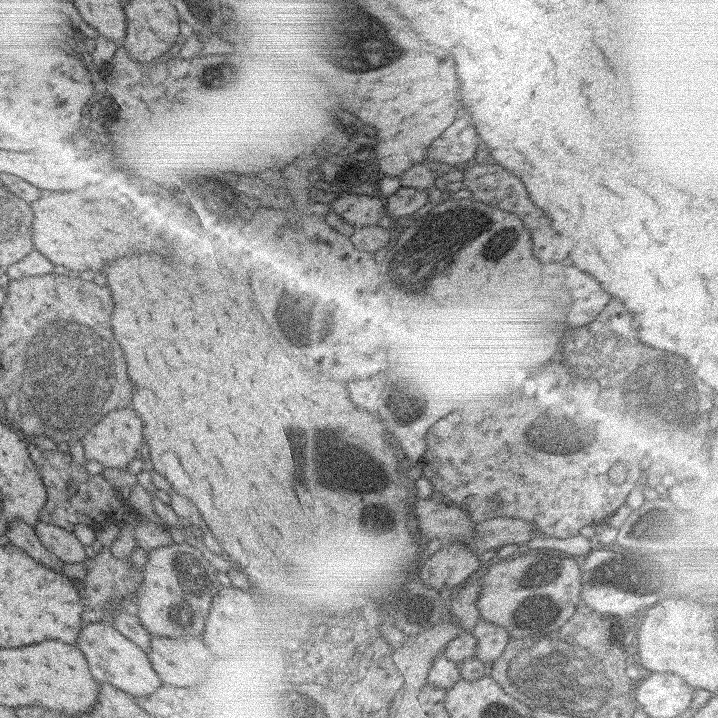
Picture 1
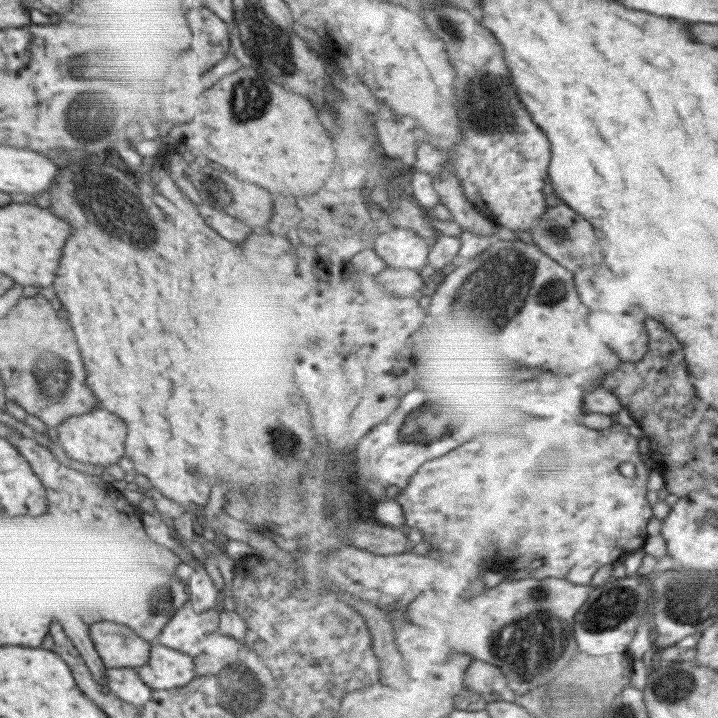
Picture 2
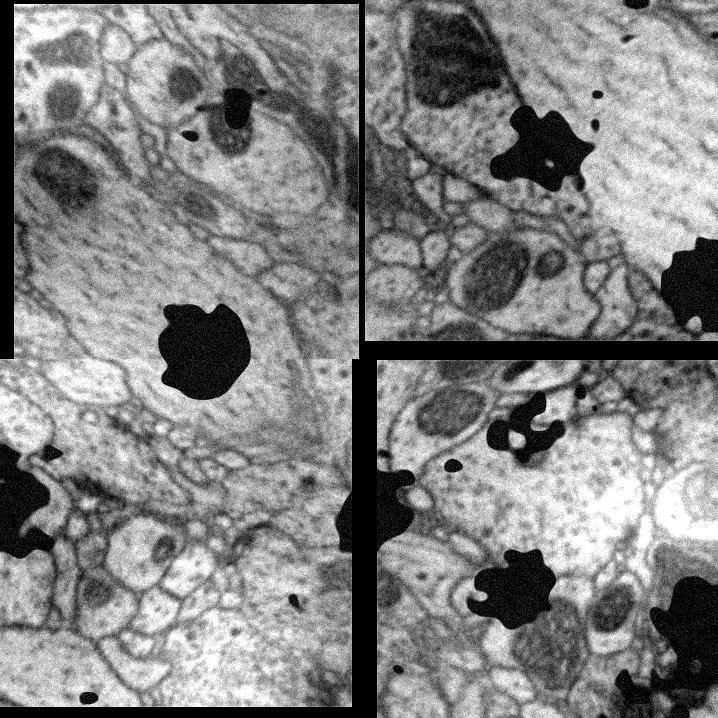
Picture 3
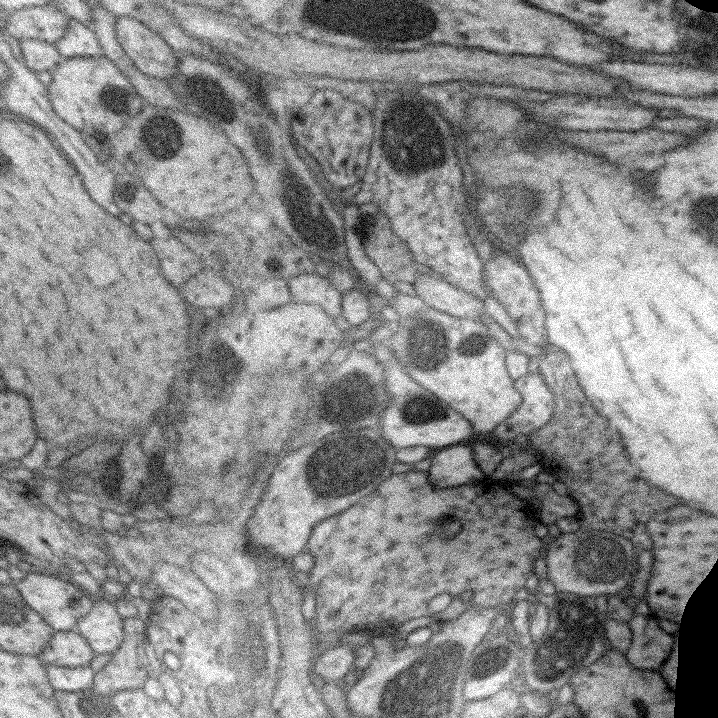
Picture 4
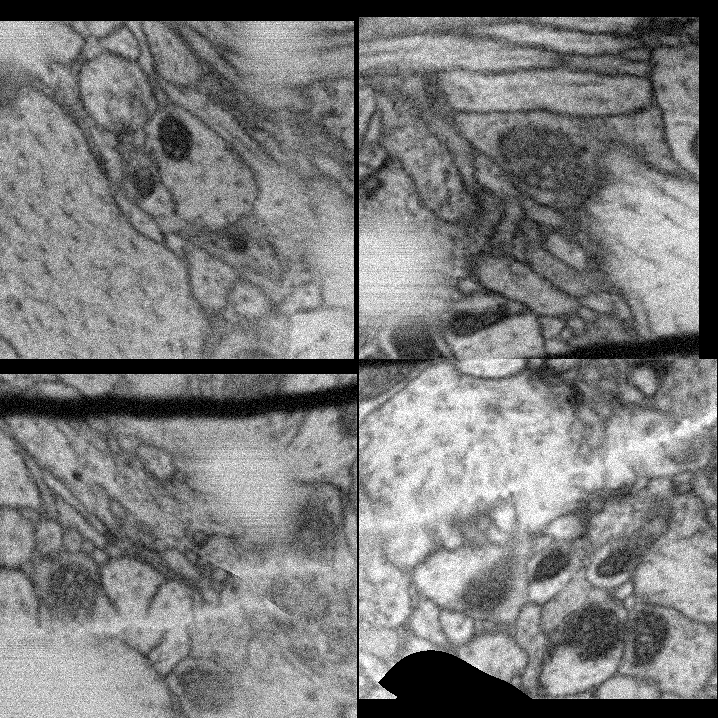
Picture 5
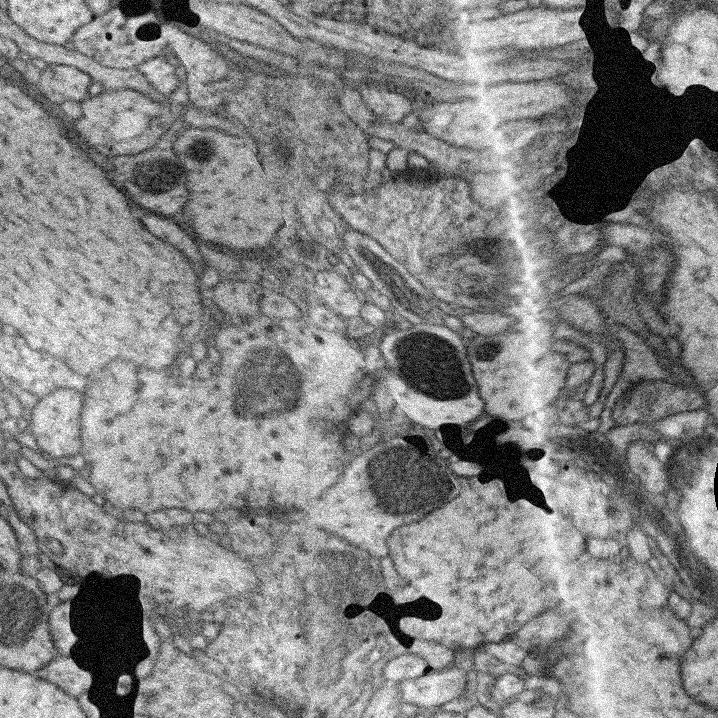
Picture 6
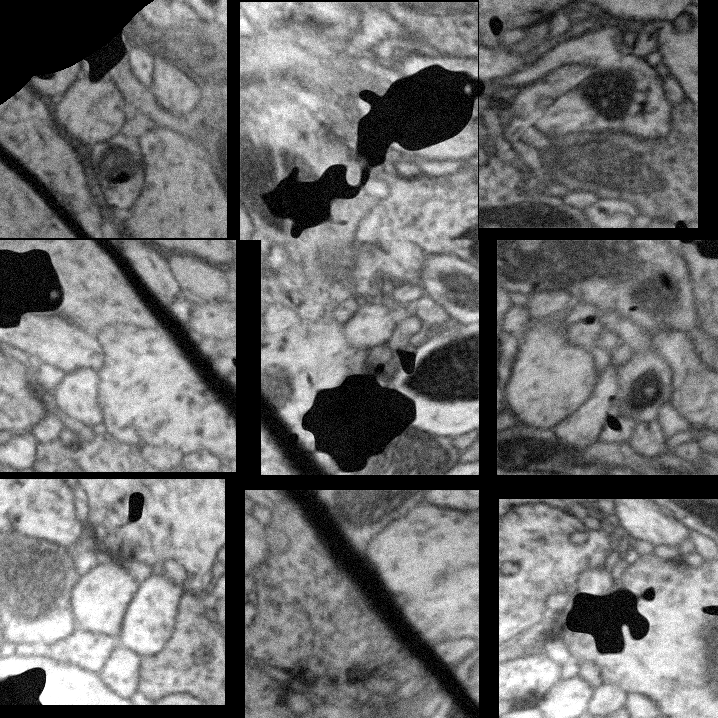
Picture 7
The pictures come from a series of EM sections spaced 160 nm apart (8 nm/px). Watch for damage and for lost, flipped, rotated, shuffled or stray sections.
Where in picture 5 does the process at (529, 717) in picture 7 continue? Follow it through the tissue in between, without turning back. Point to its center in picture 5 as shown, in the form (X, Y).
(491, 661)

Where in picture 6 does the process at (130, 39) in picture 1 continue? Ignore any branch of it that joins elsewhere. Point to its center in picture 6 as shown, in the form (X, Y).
(124, 125)

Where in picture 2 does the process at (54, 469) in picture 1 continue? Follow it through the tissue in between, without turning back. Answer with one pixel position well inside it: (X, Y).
(99, 518)

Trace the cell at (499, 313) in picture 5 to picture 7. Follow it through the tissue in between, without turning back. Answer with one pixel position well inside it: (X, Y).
(550, 384)

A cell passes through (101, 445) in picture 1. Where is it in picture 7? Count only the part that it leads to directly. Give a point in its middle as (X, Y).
(77, 397)

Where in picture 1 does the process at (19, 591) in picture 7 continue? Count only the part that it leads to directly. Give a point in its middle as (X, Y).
(177, 663)

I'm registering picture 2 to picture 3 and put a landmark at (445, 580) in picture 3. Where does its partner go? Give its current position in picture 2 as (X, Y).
(407, 596)

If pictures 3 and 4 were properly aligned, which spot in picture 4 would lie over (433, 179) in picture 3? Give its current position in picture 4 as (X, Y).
(362, 227)

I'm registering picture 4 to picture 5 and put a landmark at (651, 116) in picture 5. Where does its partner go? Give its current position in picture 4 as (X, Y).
(645, 169)

